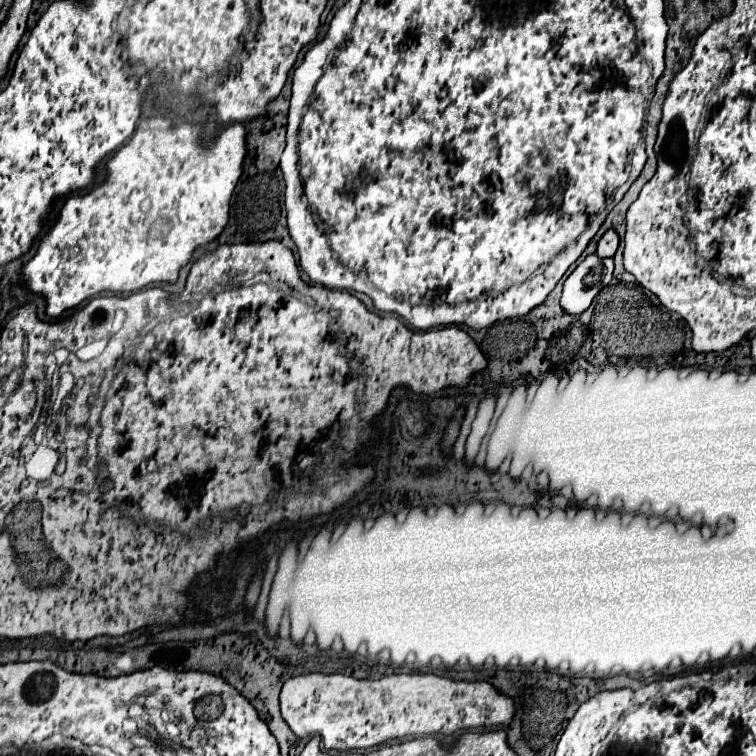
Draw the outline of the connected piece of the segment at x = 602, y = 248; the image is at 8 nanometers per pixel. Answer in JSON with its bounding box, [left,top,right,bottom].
[597,230,619,258]

